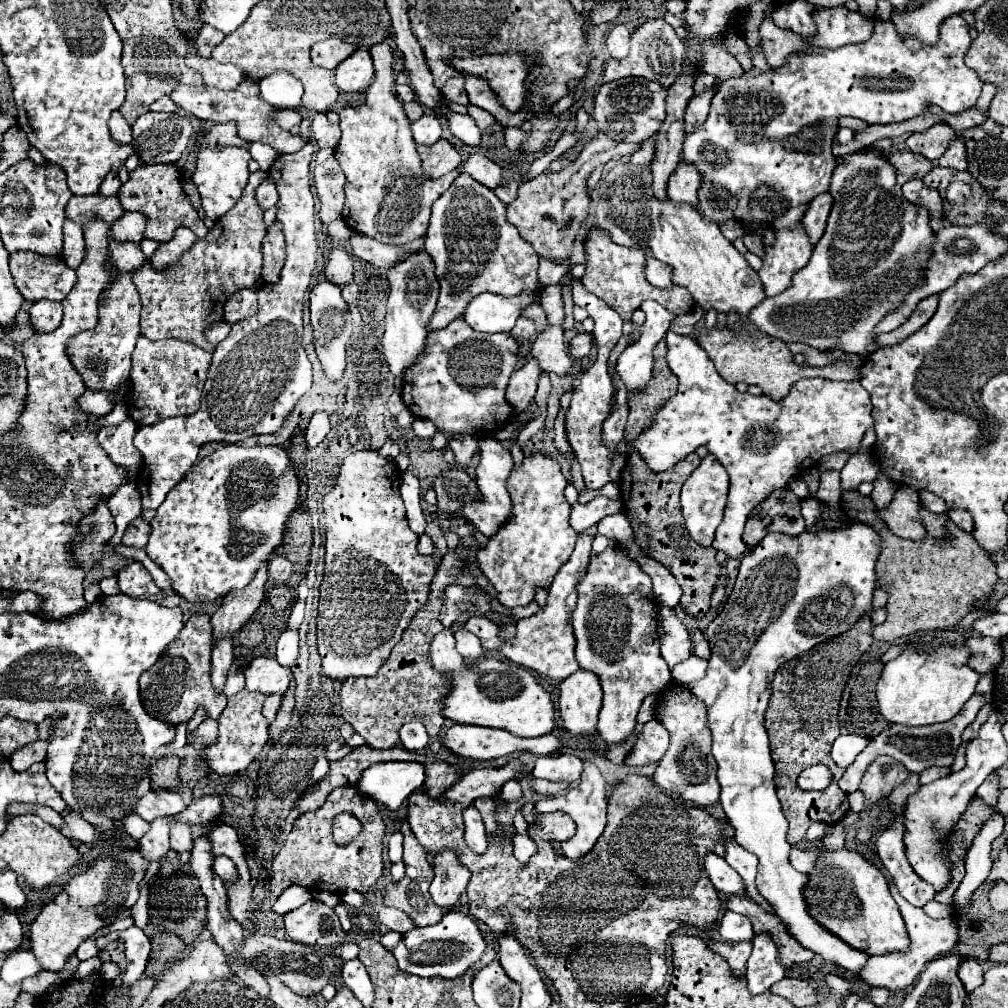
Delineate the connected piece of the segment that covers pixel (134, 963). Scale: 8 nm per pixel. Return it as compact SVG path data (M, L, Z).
M127 928L123 931L111 931L106 936L96 938L95 943L99 949L105 948L110 942L116 939L123 939L125 942L125 960L127 960L127 970L123 974L123 984L129 988L133 986L145 972L145 964L147 964L147 958L149 958L149 938L145 936L145 932L141 928Z

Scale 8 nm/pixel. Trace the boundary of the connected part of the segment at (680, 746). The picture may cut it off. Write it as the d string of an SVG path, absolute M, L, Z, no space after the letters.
M673 682L671 686L667 686L659 698L657 698L657 704L655 704L655 720L661 722L667 732L669 732L669 748L665 752L665 756L659 760L657 764L657 770L655 770L655 784L667 792L673 792L673 794L679 794L681 798L697 804L697 806L711 806L719 800L719 784L717 784L717 776L715 776L715 770L717 770L717 764L713 760L713 754L711 754L711 730L707 726L707 708L701 700L697 700L697 696L693 696L693 692L685 686L685 684L677 684Z

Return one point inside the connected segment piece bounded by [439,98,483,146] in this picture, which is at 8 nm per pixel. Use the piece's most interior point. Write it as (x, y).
(463, 126)

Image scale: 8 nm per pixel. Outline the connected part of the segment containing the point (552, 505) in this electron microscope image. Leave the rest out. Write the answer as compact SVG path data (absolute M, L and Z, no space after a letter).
M533 452L531 456L525 456L523 464L515 466L507 478L507 490L509 490L513 508L511 508L505 524L495 534L491 534L485 544L479 544L477 554L475 554L477 562L479 562L479 570L491 582L491 586L497 592L499 602L505 608L527 606L533 602L537 588L549 590L555 574L569 560L569 556L575 548L577 532L569 524L571 504L567 502L567 498L563 494L565 486L567 486L567 478L561 474L559 462L553 460L551 454L545 454L545 452Z

